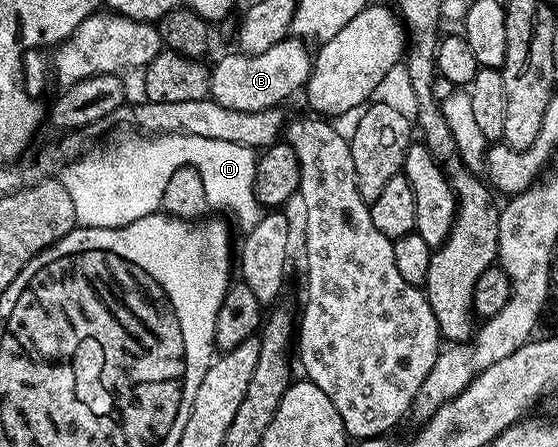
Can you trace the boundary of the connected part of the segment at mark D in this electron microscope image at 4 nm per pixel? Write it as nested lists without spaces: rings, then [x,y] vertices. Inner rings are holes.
[[[149,134],[145,140],[125,140],[114,152],[102,156],[85,154],[66,163],[60,169],[62,186],[71,194],[75,218],[82,228],[122,228],[144,216],[152,216],[161,207],[163,189],[171,174],[190,166],[203,178],[203,190],[211,202],[222,200],[229,204],[229,212],[237,219],[241,230],[248,230],[259,222],[263,206],[255,194],[255,170],[258,153],[235,142],[219,142],[215,138],[195,138],[191,134]]]

